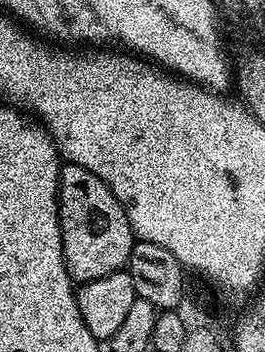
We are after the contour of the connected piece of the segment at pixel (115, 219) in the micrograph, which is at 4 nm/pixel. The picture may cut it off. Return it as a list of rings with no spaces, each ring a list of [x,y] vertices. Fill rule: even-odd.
[[[64,163],[59,169],[59,221],[61,222],[61,242],[65,266],[72,281],[86,282],[105,278],[105,274],[126,269],[131,254],[131,248],[136,243],[135,235],[131,233],[129,218],[125,218],[125,210],[121,202],[113,194],[113,190],[97,174],[89,174],[85,166]]]

